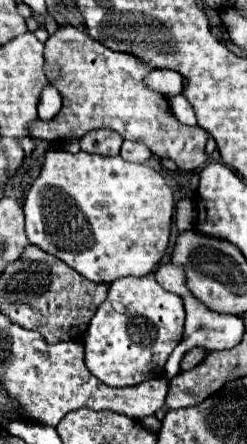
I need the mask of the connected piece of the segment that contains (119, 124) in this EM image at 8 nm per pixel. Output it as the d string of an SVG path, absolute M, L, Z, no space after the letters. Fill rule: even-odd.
M61 26L53 36L49 36L49 40L45 42L45 76L47 80L59 90L59 94L63 96L63 106L59 110L59 114L55 118L51 118L49 122L43 120L35 120L27 126L29 136L31 138L39 138L39 140L71 140L71 138L81 138L91 130L97 128L111 128L115 132L119 132L123 138L127 140L135 140L145 144L155 156L159 158L171 158L179 170L197 170L207 162L207 152L205 152L205 142L207 142L207 132L199 126L185 126L181 124L169 108L169 100L149 88L145 88L143 78L149 72L149 66L135 60L135 56L127 56L121 52L113 52L109 48L105 48L103 44L99 44L97 40L89 38L85 32L73 28L73 26Z

